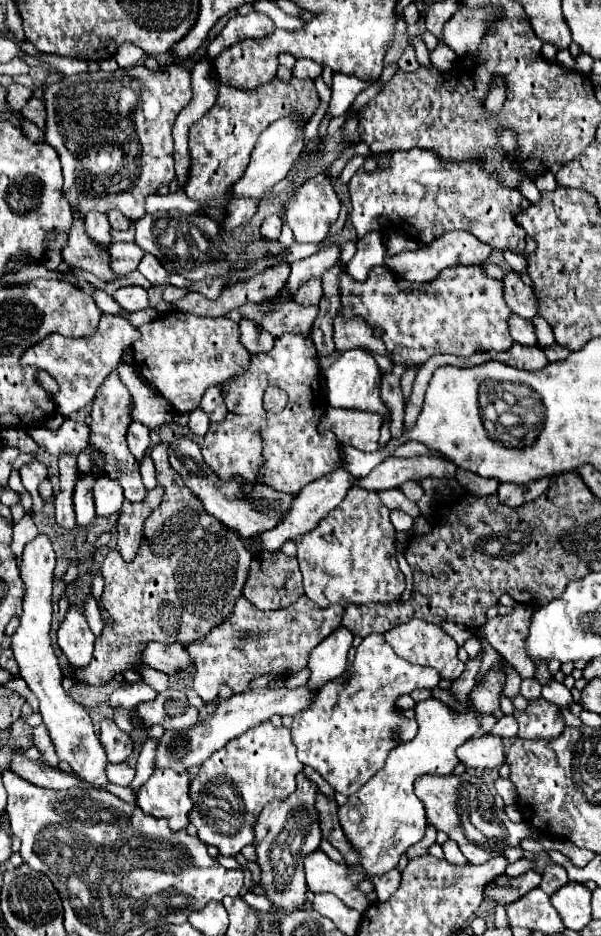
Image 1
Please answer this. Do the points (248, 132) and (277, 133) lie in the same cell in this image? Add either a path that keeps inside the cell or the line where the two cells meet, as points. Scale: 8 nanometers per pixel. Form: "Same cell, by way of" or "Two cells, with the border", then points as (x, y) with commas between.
Two cells, with the border (229, 200), (228, 191), (244, 175), (251, 160), (252, 150), (256, 147), (260, 134), (274, 122), (285, 117), (295, 116), (300, 124), (305, 124)

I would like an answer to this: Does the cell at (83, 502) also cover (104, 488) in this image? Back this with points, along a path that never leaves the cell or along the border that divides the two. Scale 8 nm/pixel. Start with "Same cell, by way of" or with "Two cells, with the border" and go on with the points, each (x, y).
Two cells, with the border (98, 518), (95, 511), (93, 487), (96, 483), (97, 475), (99, 473)

